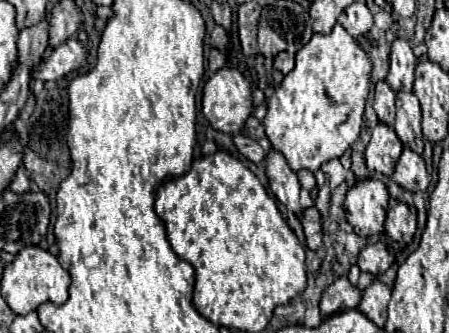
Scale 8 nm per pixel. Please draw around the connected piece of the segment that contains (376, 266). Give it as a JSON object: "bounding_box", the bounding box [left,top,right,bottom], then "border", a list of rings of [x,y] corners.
{"bounding_box":[357,243,393,275],"border":[[[375,243],[375,245],[367,245],[365,249],[361,249],[357,265],[361,271],[371,273],[371,275],[383,275],[393,263],[393,255],[387,251],[385,243]]]}

